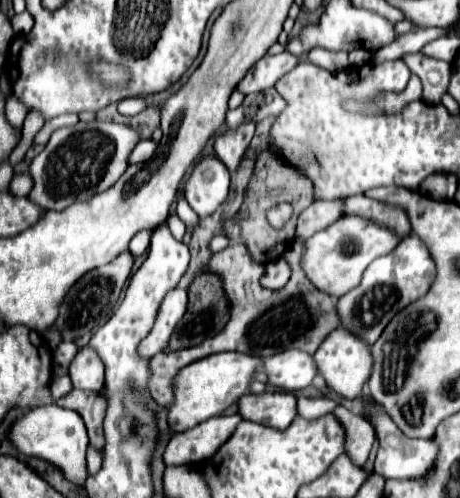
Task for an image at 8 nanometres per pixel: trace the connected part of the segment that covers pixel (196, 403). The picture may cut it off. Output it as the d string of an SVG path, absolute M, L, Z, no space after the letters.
M219 352L185 366L175 380L177 396L169 410L171 430L183 432L183 430L195 428L197 424L213 416L221 416L233 402L249 394L249 384L253 382L253 376L259 366L263 366L261 358L255 358L249 354L237 354L237 352Z

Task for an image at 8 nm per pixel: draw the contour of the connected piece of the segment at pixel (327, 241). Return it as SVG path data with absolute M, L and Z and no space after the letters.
M349 214L349 216L339 218L335 224L317 232L315 236L311 236L305 242L307 250L303 254L301 266L303 266L305 274L309 276L309 280L319 290L323 290L325 294L333 294L335 298L341 298L343 294L347 294L349 290L359 286L363 272L375 258L393 252L395 246L403 238L405 236L397 234L393 228L387 228L379 222L361 218L357 214Z

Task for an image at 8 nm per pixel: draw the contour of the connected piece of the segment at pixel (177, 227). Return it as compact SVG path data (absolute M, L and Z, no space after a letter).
M171 212L167 221L169 223L169 229L171 230L173 237L178 241L182 241L183 236L186 232L186 227L179 219L176 212Z

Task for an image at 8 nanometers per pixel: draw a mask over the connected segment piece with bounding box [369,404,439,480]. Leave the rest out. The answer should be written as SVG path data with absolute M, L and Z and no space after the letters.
M371 404L369 406L369 414L371 414L371 420L373 420L373 426L377 430L377 438L379 438L379 452L377 452L377 460L375 460L375 474L383 476L385 480L387 478L395 478L395 480L417 480L417 478L423 478L437 454L439 454L439 446L435 442L435 438L419 438L419 440L411 440L407 438L405 434L401 434L401 430L395 426L395 422L383 412L381 406L377 404Z

